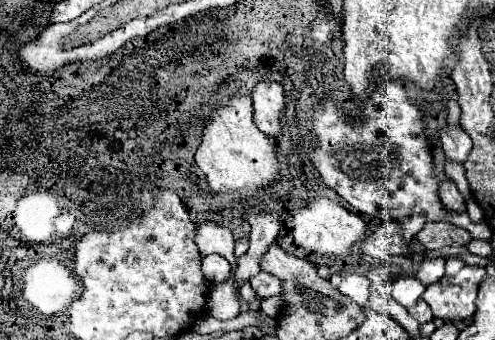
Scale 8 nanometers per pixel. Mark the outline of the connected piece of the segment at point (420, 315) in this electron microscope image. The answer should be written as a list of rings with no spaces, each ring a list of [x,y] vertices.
[[[420,299],[418,303],[416,303],[416,307],[412,307],[412,309],[408,309],[408,313],[418,321],[418,323],[428,323],[428,321],[432,321],[432,311],[430,311],[430,305],[424,301],[424,299]]]

